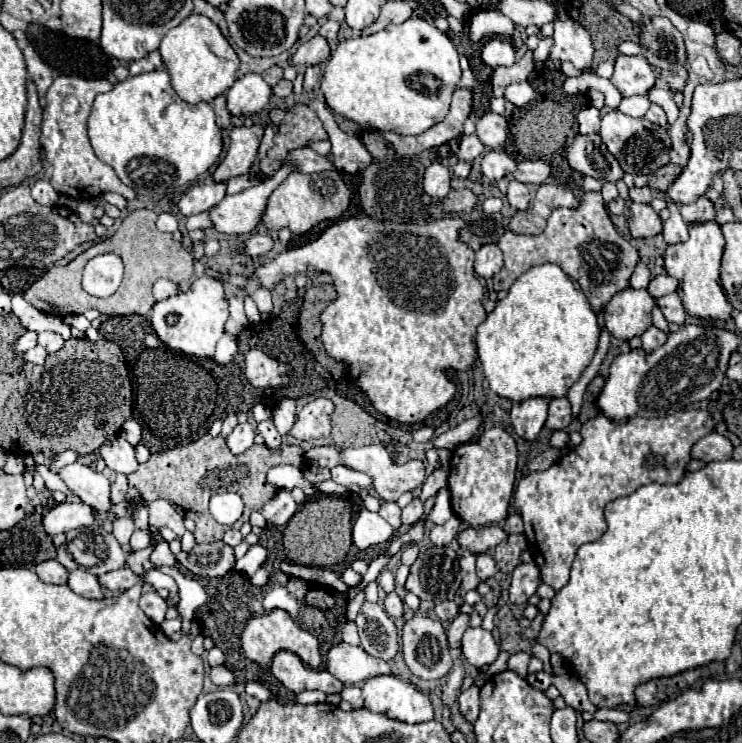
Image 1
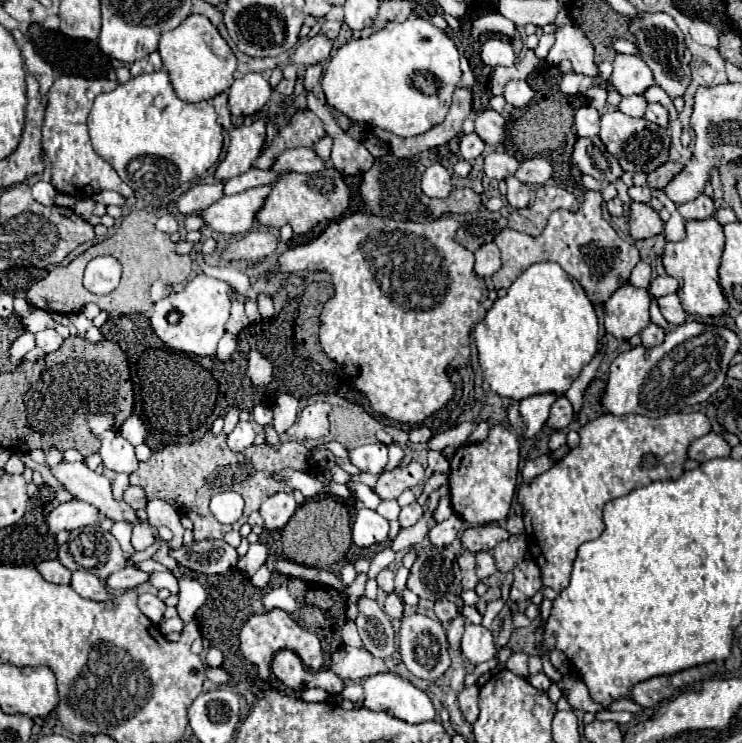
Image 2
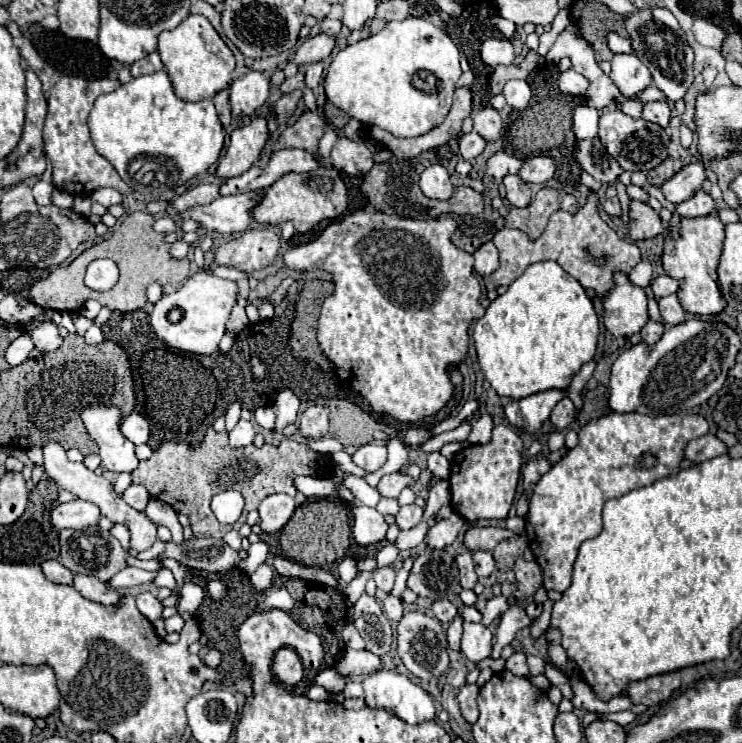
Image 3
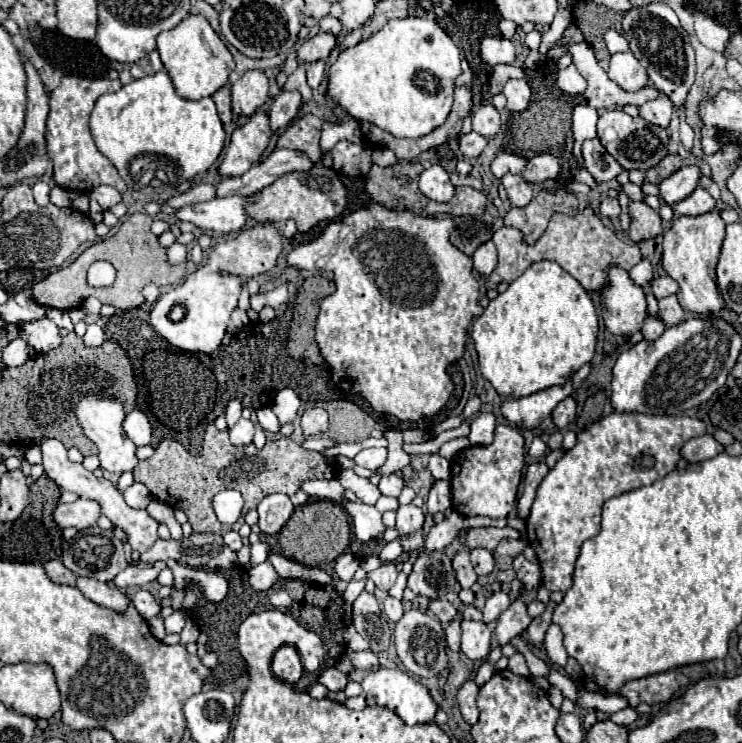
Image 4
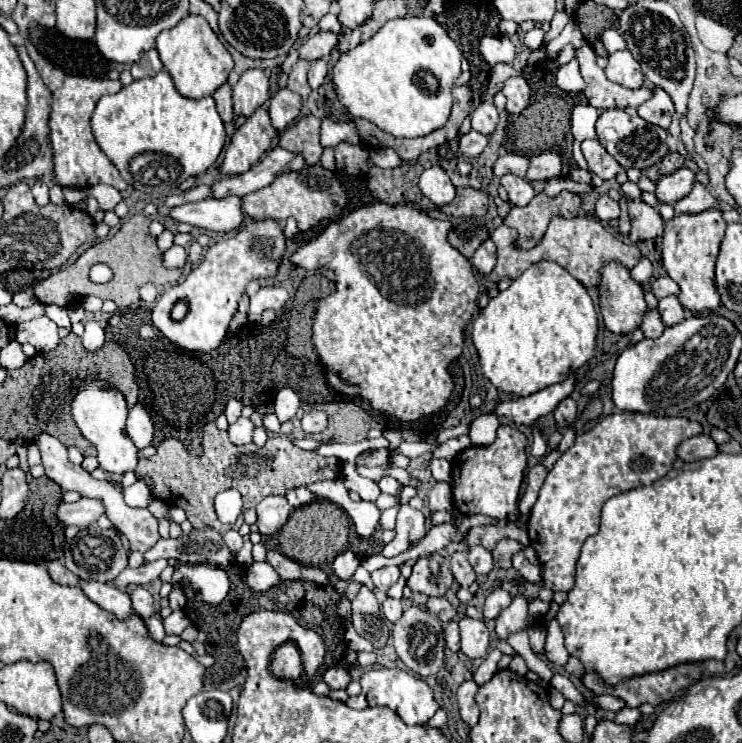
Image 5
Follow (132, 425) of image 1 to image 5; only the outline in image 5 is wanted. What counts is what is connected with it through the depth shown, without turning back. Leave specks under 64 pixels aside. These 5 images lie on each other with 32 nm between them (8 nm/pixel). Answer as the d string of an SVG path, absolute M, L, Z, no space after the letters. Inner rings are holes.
M136 404L128 414L126 434L132 438L136 448L146 448L152 442L152 432L154 432L154 426L148 412L144 412L142 404Z

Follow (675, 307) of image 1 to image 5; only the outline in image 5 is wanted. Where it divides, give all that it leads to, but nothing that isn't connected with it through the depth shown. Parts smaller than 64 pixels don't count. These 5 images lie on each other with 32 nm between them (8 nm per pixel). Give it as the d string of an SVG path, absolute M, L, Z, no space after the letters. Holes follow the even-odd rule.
M666 296L658 302L658 312L660 312L660 318L666 326L674 326L678 322L682 322L686 318L686 312L684 308L680 306L678 298L676 296Z

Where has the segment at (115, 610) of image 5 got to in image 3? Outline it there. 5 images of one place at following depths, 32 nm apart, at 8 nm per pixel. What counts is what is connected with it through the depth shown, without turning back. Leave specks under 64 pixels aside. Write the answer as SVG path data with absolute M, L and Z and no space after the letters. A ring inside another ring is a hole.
M74 574L74 588L88 600L98 602L98 604L118 604L120 602L120 594L114 588L108 588L108 584L100 582L96 576L92 574Z

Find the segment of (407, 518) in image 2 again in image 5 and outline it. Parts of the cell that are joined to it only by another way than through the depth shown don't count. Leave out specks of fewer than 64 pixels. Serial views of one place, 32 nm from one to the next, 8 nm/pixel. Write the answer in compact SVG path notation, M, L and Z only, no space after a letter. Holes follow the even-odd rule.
M400 506L398 518L396 518L396 536L390 544L384 546L382 556L392 558L402 554L412 540L424 538L424 512L412 508L412 506Z

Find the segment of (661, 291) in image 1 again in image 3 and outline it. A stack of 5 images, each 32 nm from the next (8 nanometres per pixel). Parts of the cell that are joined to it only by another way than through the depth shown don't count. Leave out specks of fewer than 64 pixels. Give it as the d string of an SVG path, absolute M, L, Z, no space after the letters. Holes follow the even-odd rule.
M658 276L656 280L652 280L650 288L652 288L652 294L656 296L656 300L660 300L660 298L664 298L668 294L678 292L678 282L674 278L670 278L670 276Z

